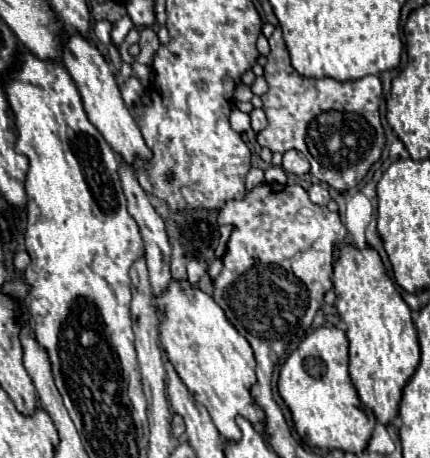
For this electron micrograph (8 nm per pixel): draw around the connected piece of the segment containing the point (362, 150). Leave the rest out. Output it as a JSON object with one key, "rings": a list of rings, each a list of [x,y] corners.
{"rings":[[[276,27],[268,41],[272,49],[268,63],[264,65],[268,93],[262,95],[268,127],[258,133],[260,147],[280,153],[298,149],[310,161],[312,175],[318,181],[328,183],[338,191],[356,187],[366,177],[368,169],[380,159],[386,143],[378,113],[382,97],[380,79],[376,75],[366,75],[356,81],[300,77],[296,69],[292,69],[280,27]]]}

